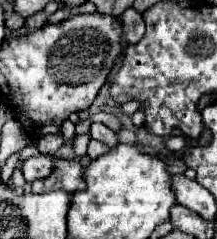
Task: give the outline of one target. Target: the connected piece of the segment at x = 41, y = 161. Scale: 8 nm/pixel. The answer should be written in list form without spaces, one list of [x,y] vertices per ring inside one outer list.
[[[38,154],[30,160],[24,162],[22,166],[22,172],[24,172],[24,178],[26,182],[34,182],[34,180],[42,180],[46,176],[50,176],[50,170],[54,168],[54,158],[52,156],[44,156],[44,154]]]

